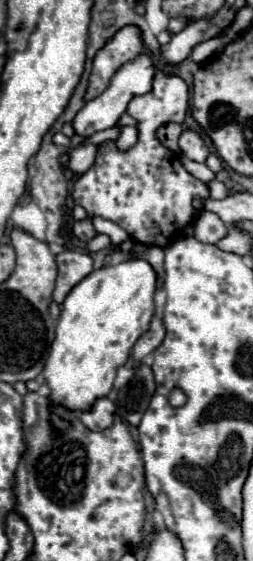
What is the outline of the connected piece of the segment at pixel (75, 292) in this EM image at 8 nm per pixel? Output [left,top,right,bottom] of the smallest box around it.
[44,259,158,411]

